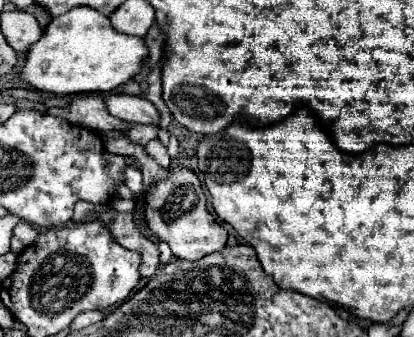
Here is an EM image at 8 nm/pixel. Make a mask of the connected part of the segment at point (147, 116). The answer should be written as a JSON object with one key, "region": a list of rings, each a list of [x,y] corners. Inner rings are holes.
{"region":[[[112,94],[104,100],[108,114],[120,120],[134,120],[138,124],[160,124],[160,114],[152,102],[140,96]]]}

